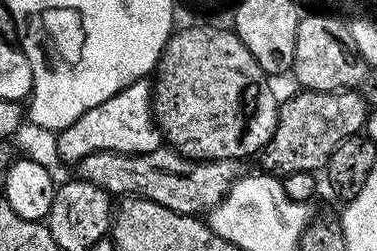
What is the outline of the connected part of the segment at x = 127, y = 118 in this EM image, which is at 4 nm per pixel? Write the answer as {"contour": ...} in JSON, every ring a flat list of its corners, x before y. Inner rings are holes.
{"contour":[[146,80,129,84,109,101,101,101,101,105,93,105,89,113,81,113,73,125,58,132,57,153,63,163,76,165,83,158,102,151,116,151,119,154,140,155,153,152,162,146,162,135,155,126,151,111,151,87]]}

